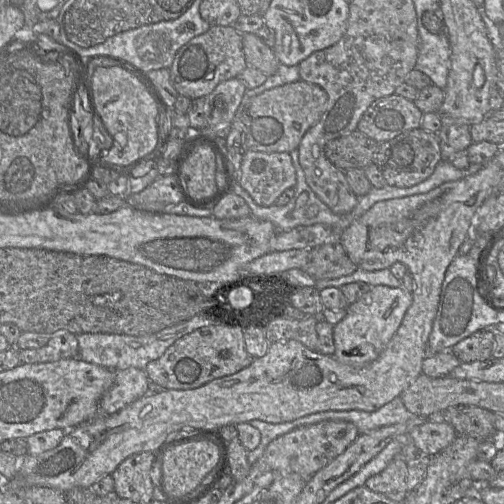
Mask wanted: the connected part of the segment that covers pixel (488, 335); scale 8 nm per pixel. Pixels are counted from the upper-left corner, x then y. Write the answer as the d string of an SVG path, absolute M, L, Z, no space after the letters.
M490 329L474 332L455 344L450 351L461 363L484 361L492 358L495 337Z

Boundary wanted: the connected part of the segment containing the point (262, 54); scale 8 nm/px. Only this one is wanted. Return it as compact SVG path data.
M253 33L241 34L243 52L247 64L259 69L267 77L273 75L277 71L280 64L273 48L267 46Z

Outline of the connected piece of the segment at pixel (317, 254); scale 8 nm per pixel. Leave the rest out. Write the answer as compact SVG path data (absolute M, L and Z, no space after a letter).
M340 242L311 249L304 271L316 280L335 279L352 274L357 269Z

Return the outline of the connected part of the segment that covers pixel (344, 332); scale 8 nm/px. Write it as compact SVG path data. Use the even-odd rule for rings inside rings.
M374 285L346 308L345 317L333 326L334 357L343 364L362 367L376 360L397 332L412 304L412 294L405 287Z

